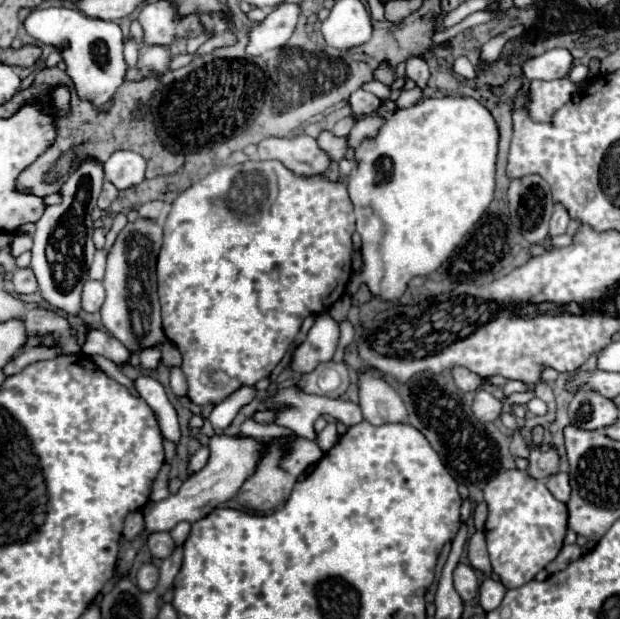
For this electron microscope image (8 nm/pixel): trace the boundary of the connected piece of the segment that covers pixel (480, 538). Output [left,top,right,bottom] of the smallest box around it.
[467,531,493,575]

